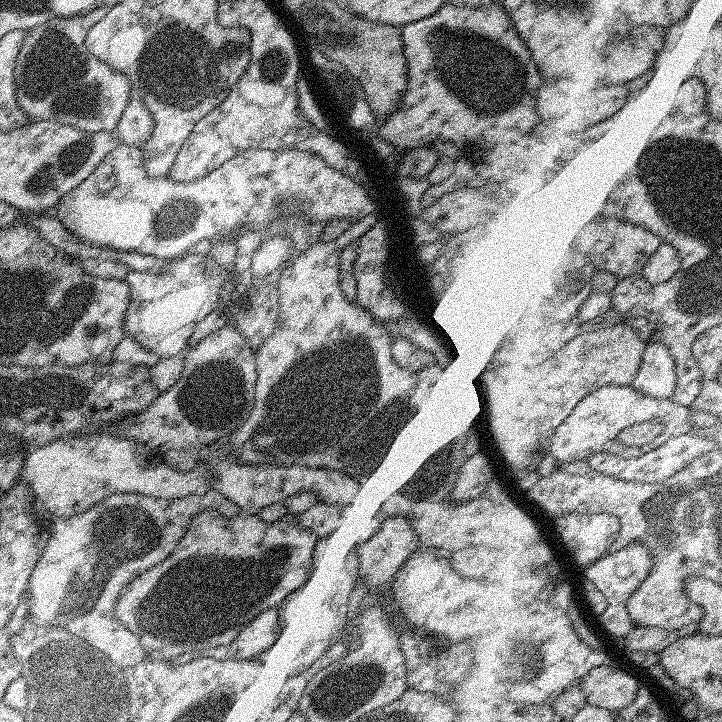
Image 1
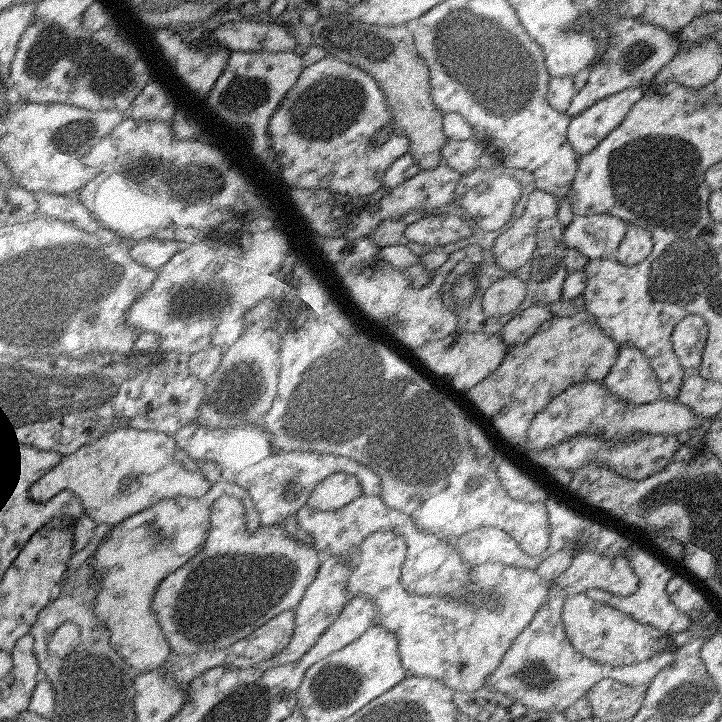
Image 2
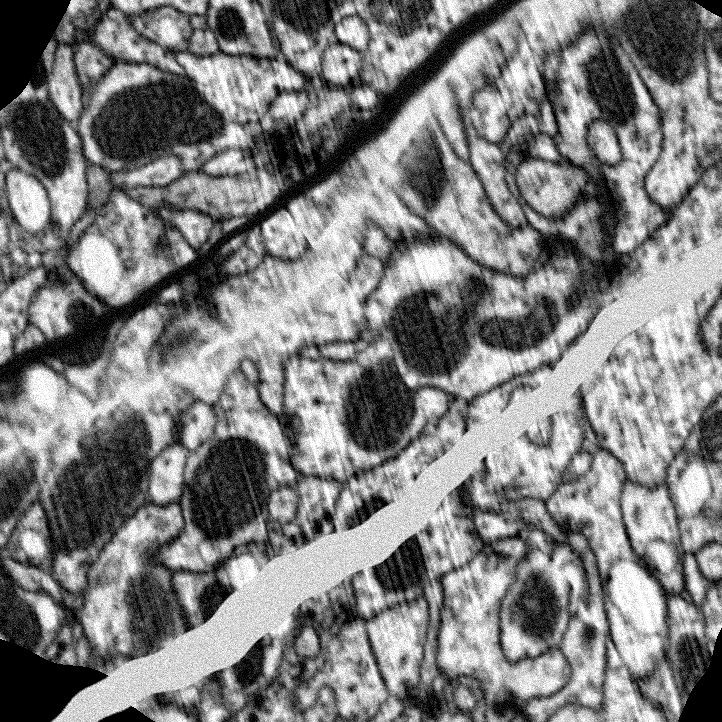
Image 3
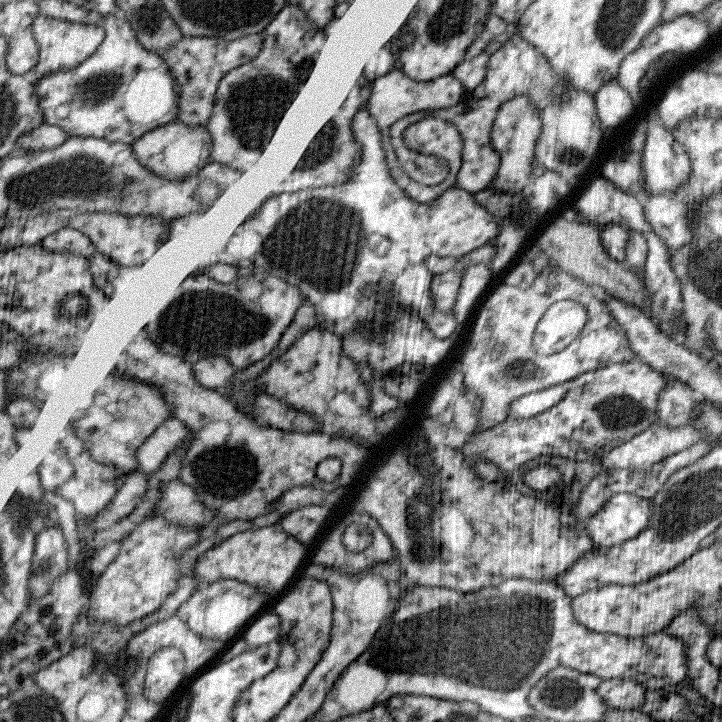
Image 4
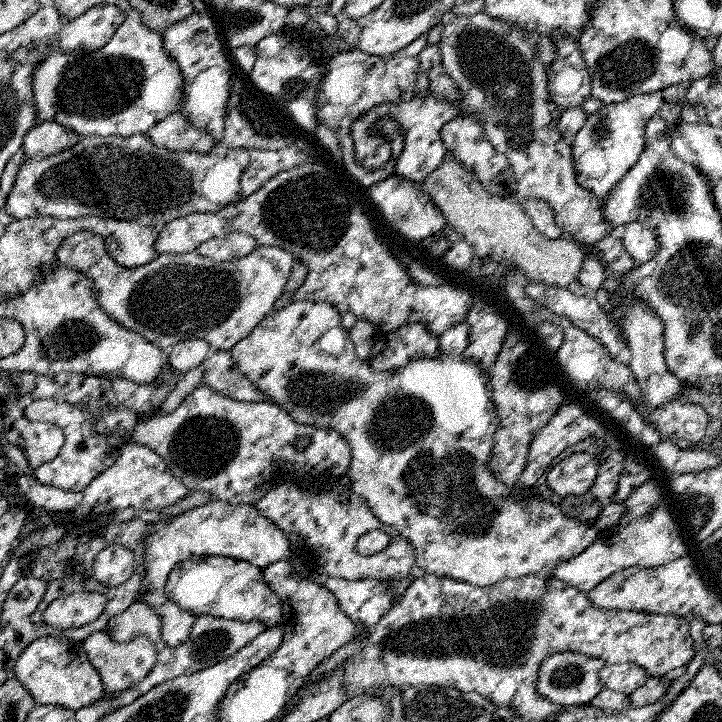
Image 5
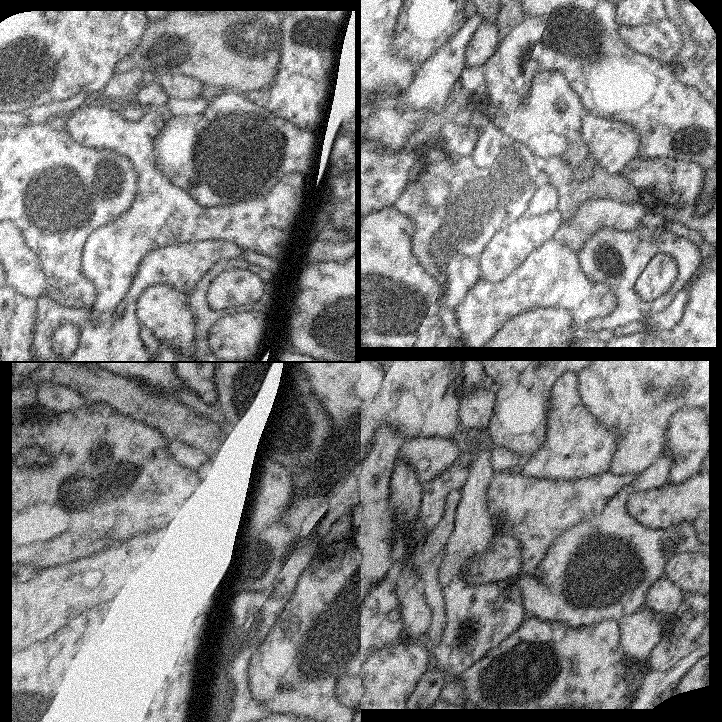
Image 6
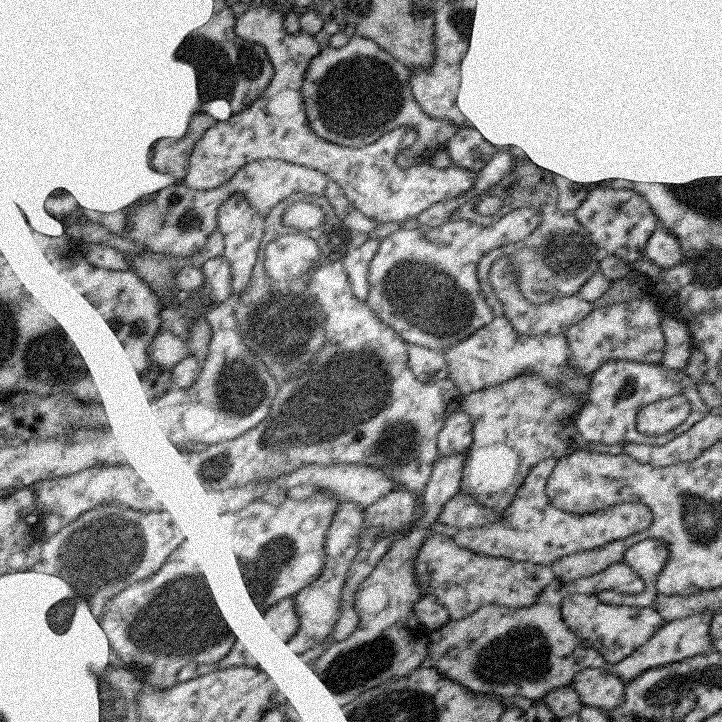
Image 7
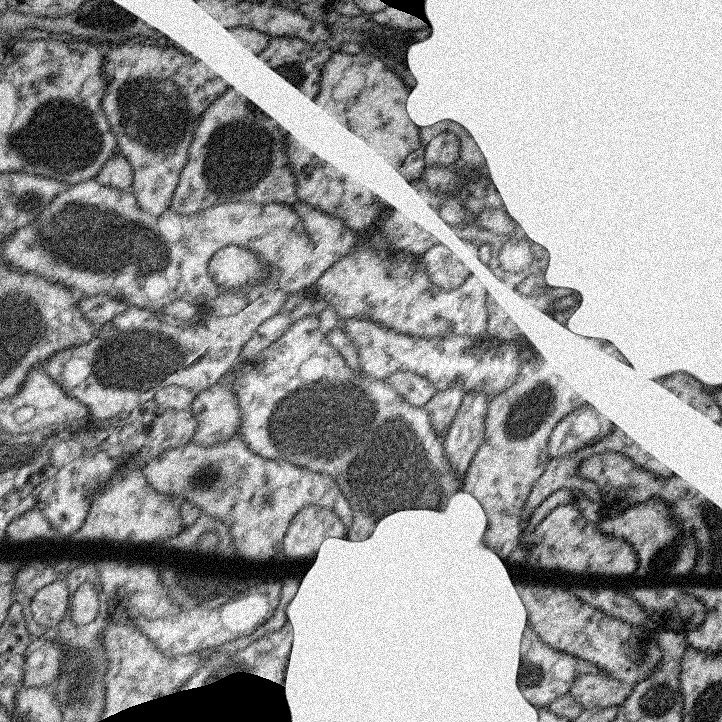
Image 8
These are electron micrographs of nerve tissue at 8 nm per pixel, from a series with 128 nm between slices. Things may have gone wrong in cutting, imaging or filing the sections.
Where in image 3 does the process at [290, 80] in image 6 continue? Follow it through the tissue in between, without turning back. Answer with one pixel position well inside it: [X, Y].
[137, 112]

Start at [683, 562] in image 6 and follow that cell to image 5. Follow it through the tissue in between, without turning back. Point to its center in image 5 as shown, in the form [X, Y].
[624, 678]

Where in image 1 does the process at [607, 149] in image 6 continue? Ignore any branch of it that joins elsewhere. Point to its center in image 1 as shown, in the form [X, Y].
[665, 263]

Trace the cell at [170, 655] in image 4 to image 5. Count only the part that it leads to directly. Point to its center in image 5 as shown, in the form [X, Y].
[122, 664]

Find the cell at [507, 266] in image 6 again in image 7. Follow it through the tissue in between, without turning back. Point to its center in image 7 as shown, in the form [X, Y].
[557, 318]

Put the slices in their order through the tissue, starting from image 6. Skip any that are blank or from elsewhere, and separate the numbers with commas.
6, 7, 1, 2, 8, 3, 5, 4

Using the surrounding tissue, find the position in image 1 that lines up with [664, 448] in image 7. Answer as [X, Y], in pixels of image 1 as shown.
[637, 465]

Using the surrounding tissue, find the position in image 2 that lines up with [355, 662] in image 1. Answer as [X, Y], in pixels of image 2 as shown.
[362, 648]

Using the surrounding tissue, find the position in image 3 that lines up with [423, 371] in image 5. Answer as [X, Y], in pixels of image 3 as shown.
[382, 285]

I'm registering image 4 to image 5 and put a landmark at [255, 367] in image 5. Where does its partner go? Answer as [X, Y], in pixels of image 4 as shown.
[278, 399]

